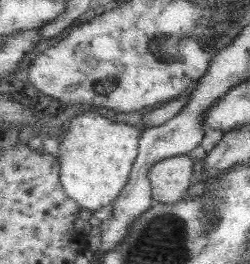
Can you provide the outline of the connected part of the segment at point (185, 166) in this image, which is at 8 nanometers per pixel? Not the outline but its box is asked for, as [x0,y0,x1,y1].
[151,155,196,205]

